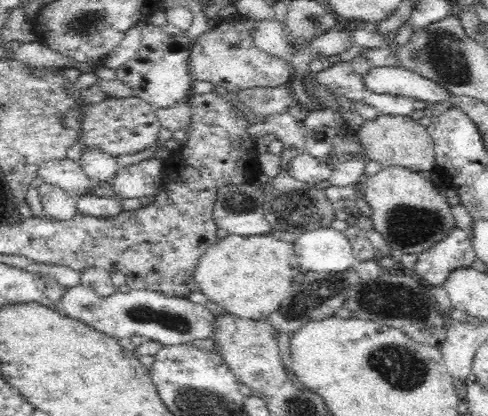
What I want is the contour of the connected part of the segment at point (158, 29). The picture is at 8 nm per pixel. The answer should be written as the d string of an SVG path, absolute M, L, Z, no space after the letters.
M150 22L141 30L141 44L135 56L115 70L116 80L129 86L133 94L154 108L174 106L192 94L194 80L189 75L189 54L192 45L185 31L167 23L156 26Z

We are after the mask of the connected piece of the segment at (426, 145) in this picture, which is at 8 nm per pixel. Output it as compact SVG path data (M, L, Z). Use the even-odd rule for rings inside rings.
M380 113L374 120L366 120L353 132L354 138L361 143L372 161L380 163L382 168L400 166L412 172L430 172L436 168L436 157L432 140L427 128L412 120L410 116L385 116Z

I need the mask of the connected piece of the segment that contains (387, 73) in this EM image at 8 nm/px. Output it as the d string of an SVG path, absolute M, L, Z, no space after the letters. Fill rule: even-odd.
M401 66L372 67L366 74L363 74L363 83L372 92L404 95L420 99L432 106L436 106L443 100L449 100L452 96L437 82Z

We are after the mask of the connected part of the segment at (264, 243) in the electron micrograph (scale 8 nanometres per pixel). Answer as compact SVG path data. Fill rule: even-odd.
M270 234L228 235L218 239L198 262L195 282L207 300L226 309L226 314L265 320L290 294L294 280L302 274L293 243Z

